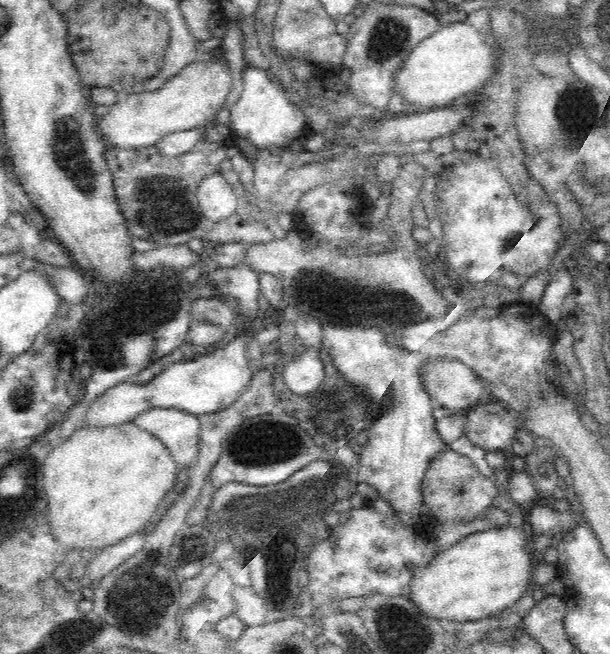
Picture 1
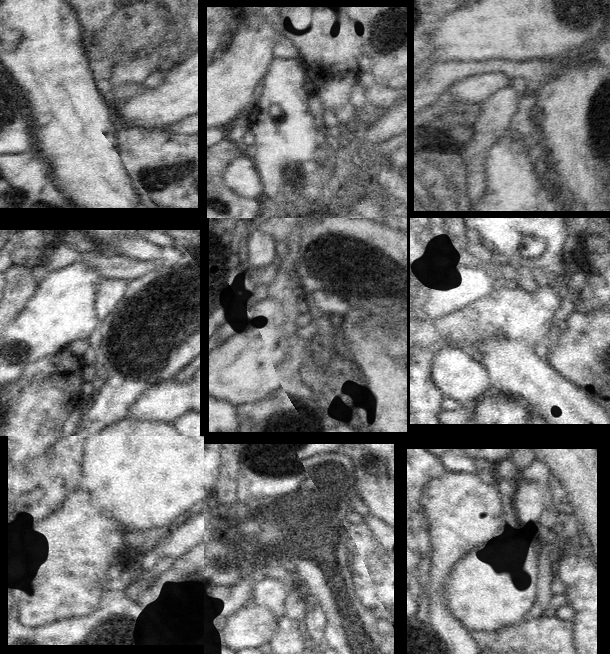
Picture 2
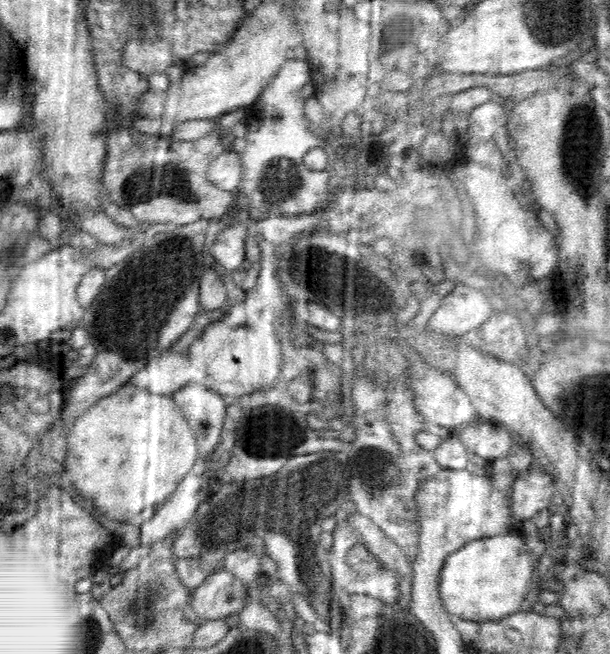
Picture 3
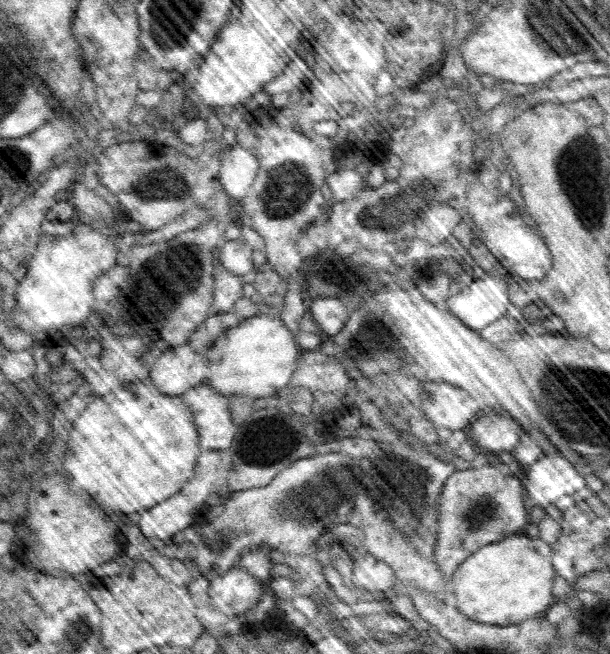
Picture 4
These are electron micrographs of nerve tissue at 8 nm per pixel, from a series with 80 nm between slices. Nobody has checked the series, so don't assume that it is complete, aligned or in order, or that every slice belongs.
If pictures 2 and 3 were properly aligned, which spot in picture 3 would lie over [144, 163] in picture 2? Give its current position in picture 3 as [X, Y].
[132, 171]

